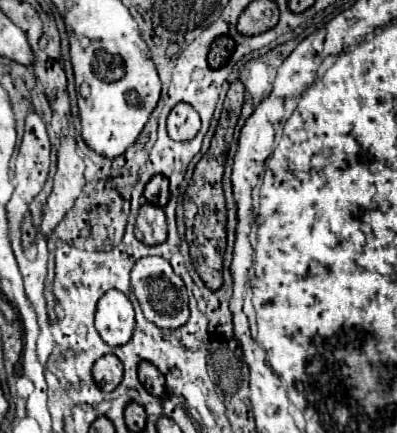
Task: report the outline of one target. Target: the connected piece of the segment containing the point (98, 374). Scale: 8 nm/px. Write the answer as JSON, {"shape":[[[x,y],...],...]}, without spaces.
{"shape":[[[103,355],[93,365],[93,379],[103,391],[113,391],[123,379],[123,363],[113,355]]]}

